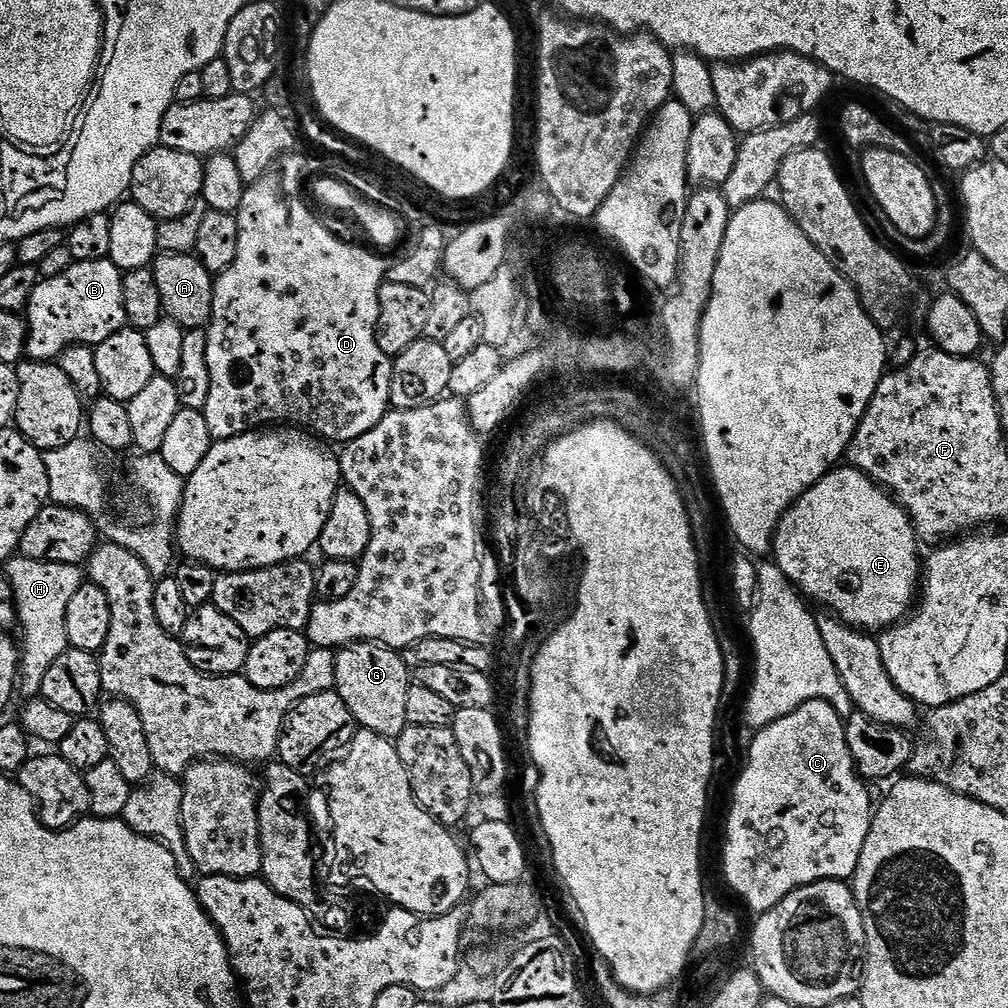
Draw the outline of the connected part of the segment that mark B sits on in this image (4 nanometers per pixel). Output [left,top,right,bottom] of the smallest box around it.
[26,260,128,361]

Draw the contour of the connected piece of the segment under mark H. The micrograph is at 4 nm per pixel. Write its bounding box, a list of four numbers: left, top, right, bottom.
[4,556,84,700]

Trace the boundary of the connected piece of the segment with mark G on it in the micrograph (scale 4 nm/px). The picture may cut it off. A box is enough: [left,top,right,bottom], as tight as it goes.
[335,642,410,738]

